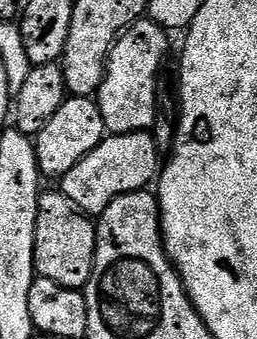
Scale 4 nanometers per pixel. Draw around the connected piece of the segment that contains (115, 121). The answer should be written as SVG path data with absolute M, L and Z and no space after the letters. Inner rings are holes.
M139 20L118 36L118 41L110 50L110 59L106 61L104 84L100 84L96 101L100 108L100 116L104 116L104 124L110 134L131 134L141 130L149 131L158 115L158 84L162 70L162 61L170 50L167 31L149 20Z

